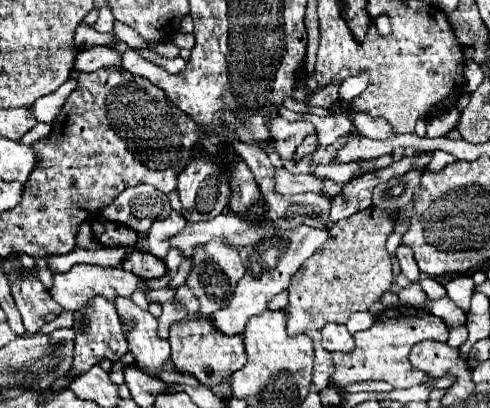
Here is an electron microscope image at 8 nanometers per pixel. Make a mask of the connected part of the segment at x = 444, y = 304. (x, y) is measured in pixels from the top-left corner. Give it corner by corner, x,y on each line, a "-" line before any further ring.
445,296
445,298
439,298
439,300
429,300
429,298
427,298
425,304
423,304
423,308
425,308
427,312
439,316
449,328
461,326
461,324
465,324
465,320
467,320
465,312
463,312
459,306
455,306
455,302
449,300
447,296

